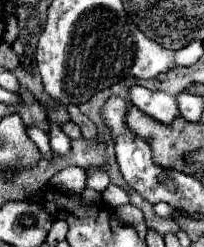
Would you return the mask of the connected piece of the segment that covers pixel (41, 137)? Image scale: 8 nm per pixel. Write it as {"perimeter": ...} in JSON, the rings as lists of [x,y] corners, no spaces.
{"perimeter":[[[30,126],[27,128],[27,134],[30,139],[37,145],[40,153],[46,158],[50,158],[50,144],[48,135],[37,128],[36,126]]]}

